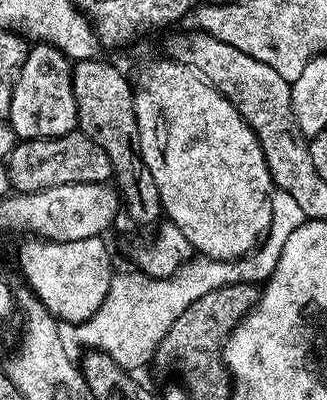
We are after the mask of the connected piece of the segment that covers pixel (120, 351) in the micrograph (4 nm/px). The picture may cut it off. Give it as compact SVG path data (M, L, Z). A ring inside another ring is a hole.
M268 239L247 257L241 257L238 261L215 261L196 255L169 278L147 277L139 271L117 272L98 311L94 311L88 321L75 326L76 337L82 344L88 345L84 347L106 346L107 352L112 354L124 370L140 369L147 361L151 362L155 358L156 349L170 331L174 319L178 319L178 315L182 315L182 311L186 311L190 303L230 283L256 285L267 281L278 263L283 246L283 240Z

